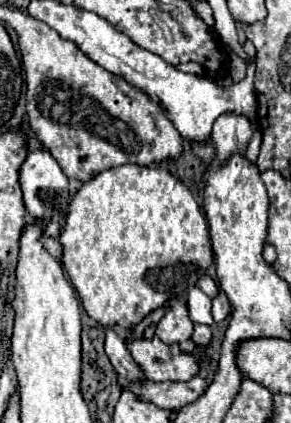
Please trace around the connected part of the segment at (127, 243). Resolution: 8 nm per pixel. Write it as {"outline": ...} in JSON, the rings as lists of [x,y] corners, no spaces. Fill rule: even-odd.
{"outline":[[[123,164],[85,182],[69,204],[59,242],[63,248],[63,268],[79,294],[81,306],[103,328],[115,324],[127,330],[133,328],[169,298],[185,294],[195,286],[197,278],[213,262],[207,222],[193,194],[163,166]]]}

